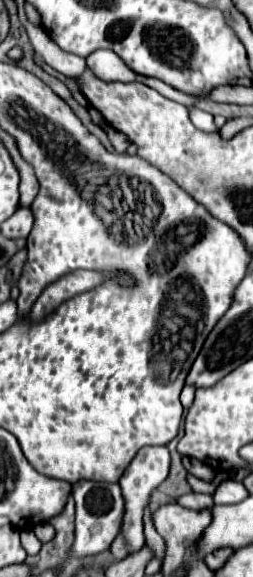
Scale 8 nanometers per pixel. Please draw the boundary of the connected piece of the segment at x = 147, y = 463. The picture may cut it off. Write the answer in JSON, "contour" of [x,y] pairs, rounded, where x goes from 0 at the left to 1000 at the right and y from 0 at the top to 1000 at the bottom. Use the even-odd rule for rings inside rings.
{"contour":[[[561,775],[474,830],[478,853],[498,865],[498,896],[474,924],[514,941],[514,958],[545,955],[573,943],[573,929],[561,924],[561,886],[593,865],[593,854],[664,827],[664,816],[672,816],[672,785],[656,775]]]}

